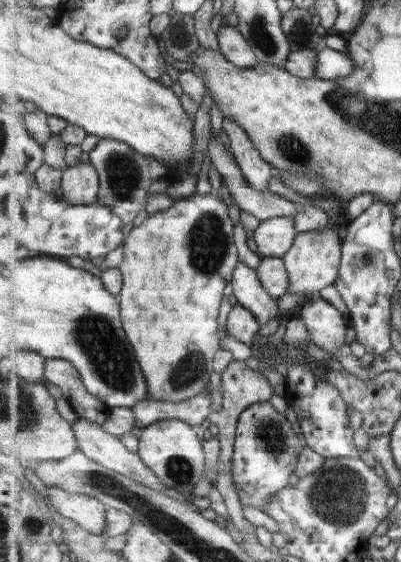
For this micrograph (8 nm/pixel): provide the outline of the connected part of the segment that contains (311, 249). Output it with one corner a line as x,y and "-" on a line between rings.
328,227
328,229
301,232
295,246
283,257
292,275
292,292
301,294
313,291
318,293
326,289
328,285
336,285
341,277
344,257
345,241
342,241
336,229

